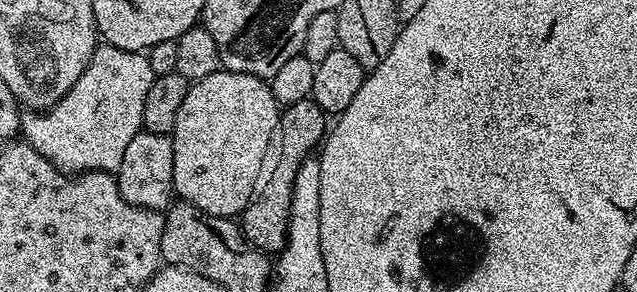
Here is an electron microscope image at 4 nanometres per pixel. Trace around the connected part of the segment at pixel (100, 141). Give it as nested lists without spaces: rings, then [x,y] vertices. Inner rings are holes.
[[[98,43],[79,82],[67,90],[55,107],[21,112],[20,135],[66,174],[116,173],[131,138],[142,131],[143,102],[147,102],[147,90],[151,90],[153,78],[145,52],[119,50],[119,46]]]

